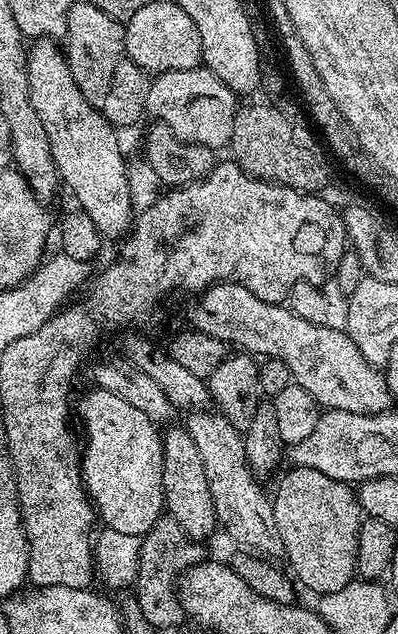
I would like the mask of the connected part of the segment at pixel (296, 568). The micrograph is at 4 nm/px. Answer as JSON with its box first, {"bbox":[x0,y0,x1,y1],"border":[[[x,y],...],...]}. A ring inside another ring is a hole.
{"bbox":[271,467,363,595],"border":[[[311,467],[290,470],[278,483],[277,494],[271,497],[275,527],[285,548],[284,560],[289,560],[292,576],[316,595],[343,591],[357,571],[359,527],[363,520],[354,486]]]}

